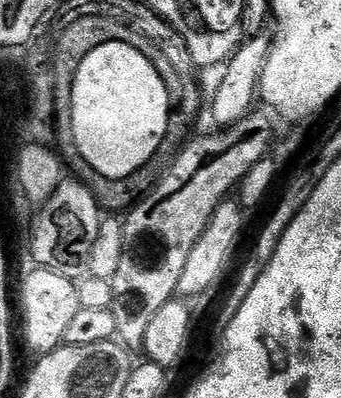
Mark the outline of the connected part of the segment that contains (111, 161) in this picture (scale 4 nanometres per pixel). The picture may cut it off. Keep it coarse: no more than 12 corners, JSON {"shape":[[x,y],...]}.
{"shape":[[124,42],[74,75],[72,134],[104,178],[158,153],[168,90]]}

